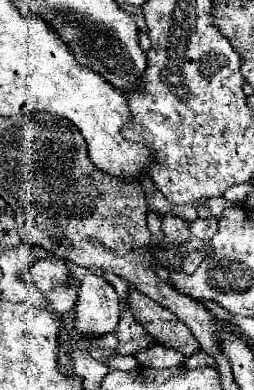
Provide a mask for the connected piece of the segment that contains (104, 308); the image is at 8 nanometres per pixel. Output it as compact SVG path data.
M85 273L79 287L79 299L75 305L73 331L81 337L101 337L117 329L121 315L121 299L105 279L99 275Z

